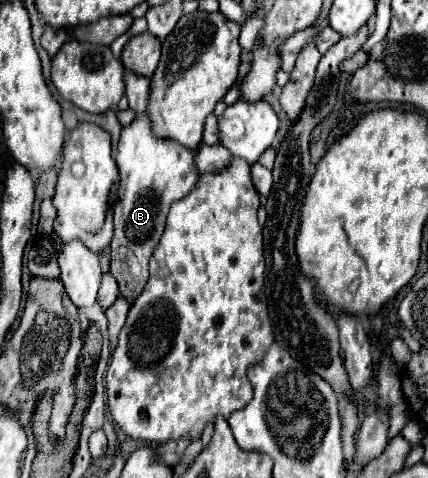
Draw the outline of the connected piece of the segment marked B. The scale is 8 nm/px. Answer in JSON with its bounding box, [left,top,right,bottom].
[110,114,200,304]

